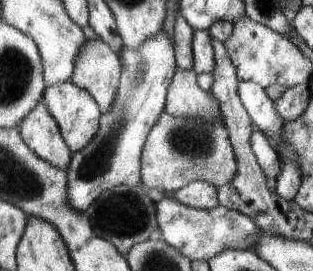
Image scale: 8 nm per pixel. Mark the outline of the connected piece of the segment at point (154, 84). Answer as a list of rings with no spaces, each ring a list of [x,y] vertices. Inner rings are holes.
[[[163,25],[157,34],[146,38],[135,50],[125,47],[118,58],[122,66],[120,83],[110,111],[100,116],[100,127],[97,134],[83,150],[72,154],[70,165],[66,170],[70,203],[84,213],[104,190],[117,185],[132,187],[139,183],[142,184],[140,180],[142,150],[147,135],[159,120],[161,113],[166,110],[166,94],[175,71],[178,69],[172,38],[166,33]]]

